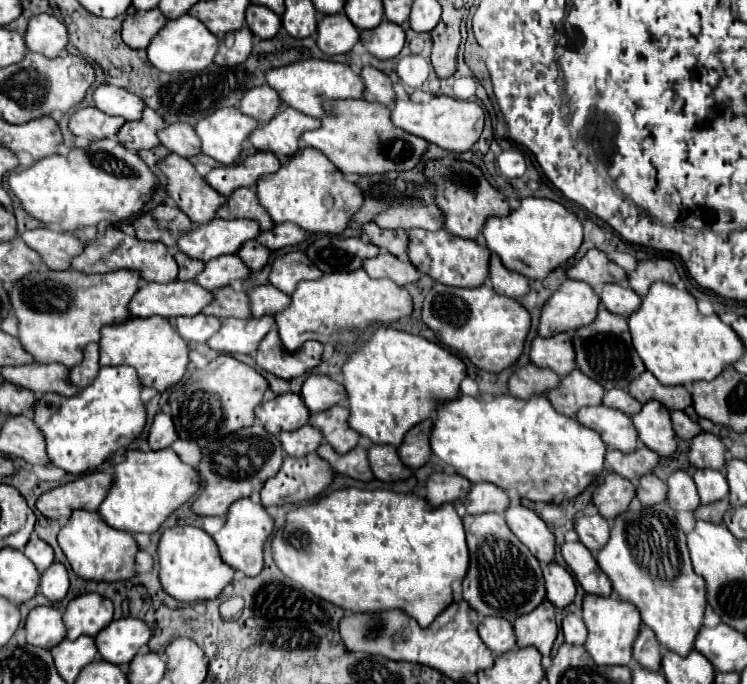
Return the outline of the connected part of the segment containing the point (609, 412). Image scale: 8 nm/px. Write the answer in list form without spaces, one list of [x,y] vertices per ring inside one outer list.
[[[584,406],[576,412],[582,426],[596,430],[608,446],[620,452],[632,452],[638,448],[638,436],[632,428],[630,416],[608,406]]]

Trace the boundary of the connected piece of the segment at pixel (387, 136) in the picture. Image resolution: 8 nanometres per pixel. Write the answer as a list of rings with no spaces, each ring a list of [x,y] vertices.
[[[362,98],[360,100],[326,100],[324,110],[326,110],[326,114],[320,118],[322,126],[318,130],[304,132],[300,136],[300,144],[320,150],[342,174],[364,176],[364,174],[380,174],[380,172],[388,172],[388,170],[410,170],[420,162],[420,158],[424,154],[426,140],[416,138],[414,134],[408,134],[406,130],[394,126],[388,116],[388,106],[384,106],[384,104],[372,104]]]

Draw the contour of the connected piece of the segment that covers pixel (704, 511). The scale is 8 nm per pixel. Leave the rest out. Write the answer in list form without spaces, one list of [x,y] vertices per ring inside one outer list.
[[[728,498],[724,500],[718,500],[718,502],[712,502],[712,504],[700,504],[696,510],[694,510],[694,518],[696,520],[708,520],[708,522],[714,522],[714,524],[720,524],[722,522],[722,516],[726,512],[726,508],[730,506]]]

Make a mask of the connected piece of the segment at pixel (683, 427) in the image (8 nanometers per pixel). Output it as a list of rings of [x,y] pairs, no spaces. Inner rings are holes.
[[[672,410],[672,412],[670,412],[670,416],[672,416],[674,432],[676,432],[676,436],[680,436],[682,440],[690,440],[692,436],[696,436],[696,434],[700,432],[698,422],[690,420],[682,410]]]

